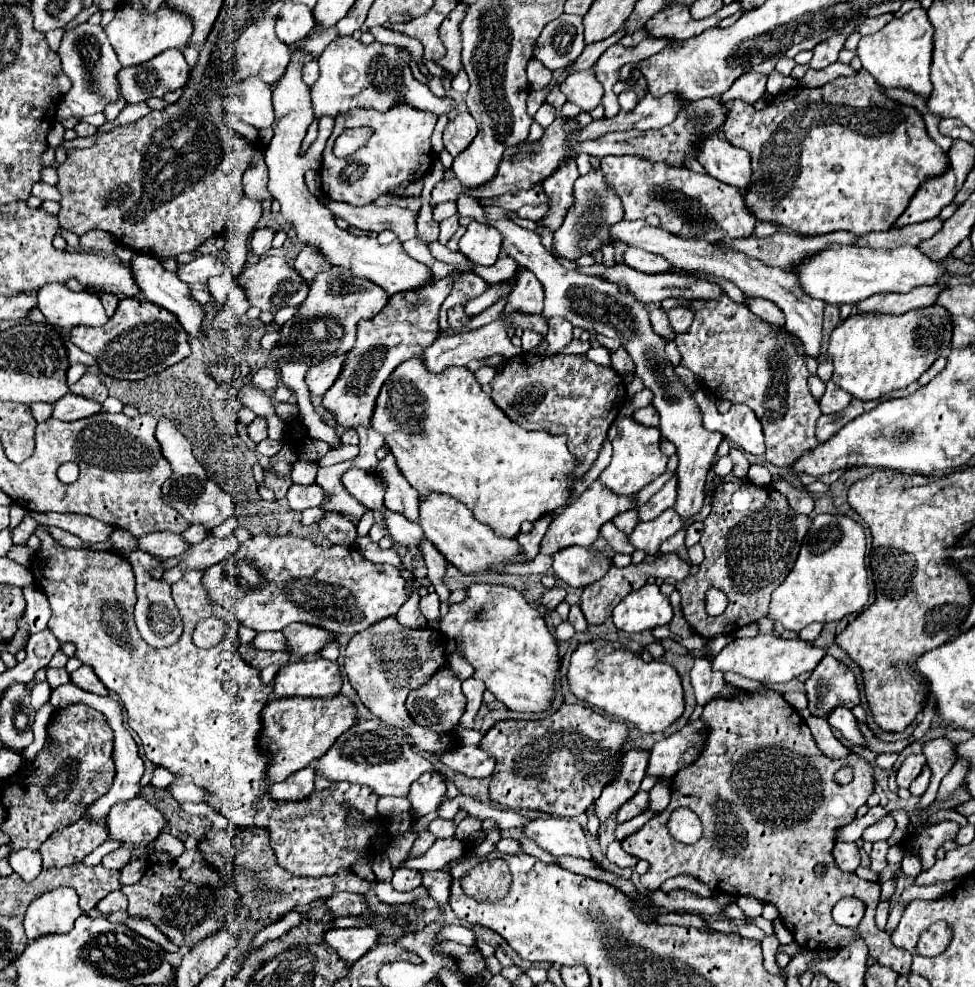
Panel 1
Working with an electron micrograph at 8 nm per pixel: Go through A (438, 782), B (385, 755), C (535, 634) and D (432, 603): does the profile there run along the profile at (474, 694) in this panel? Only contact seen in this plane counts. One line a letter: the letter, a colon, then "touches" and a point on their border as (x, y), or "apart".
A: apart
B: apart
C: touches (480, 681)
D: apart

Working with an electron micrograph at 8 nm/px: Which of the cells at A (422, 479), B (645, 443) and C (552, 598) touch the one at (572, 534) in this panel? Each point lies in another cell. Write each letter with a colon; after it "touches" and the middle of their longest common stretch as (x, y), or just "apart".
A: touches (561, 509)
B: touches (613, 491)
C: apart

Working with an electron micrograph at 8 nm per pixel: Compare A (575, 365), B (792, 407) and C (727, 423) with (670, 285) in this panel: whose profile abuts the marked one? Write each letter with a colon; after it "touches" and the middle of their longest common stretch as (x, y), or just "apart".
A: apart
B: touches (715, 297)
C: apart

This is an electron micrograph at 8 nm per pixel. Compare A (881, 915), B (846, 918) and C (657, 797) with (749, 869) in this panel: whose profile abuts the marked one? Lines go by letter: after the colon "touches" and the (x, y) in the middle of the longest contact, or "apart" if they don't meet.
A: touches (874, 918)
B: touches (846, 926)
C: touches (669, 800)

